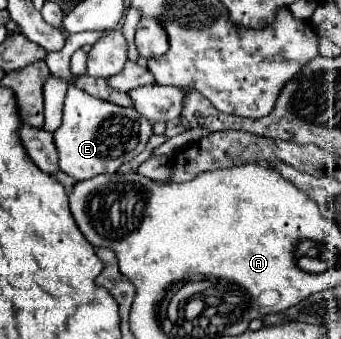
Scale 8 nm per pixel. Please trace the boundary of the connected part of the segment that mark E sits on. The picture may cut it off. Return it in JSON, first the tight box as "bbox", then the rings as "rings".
{"bbox":[53,85,151,181],"rings":[[[69,85],[63,105],[63,123],[53,133],[59,153],[59,169],[77,181],[95,177],[99,173],[115,173],[123,163],[131,161],[145,149],[151,133],[151,123],[139,117],[133,107],[119,107],[101,101],[83,93],[75,85]]]}

